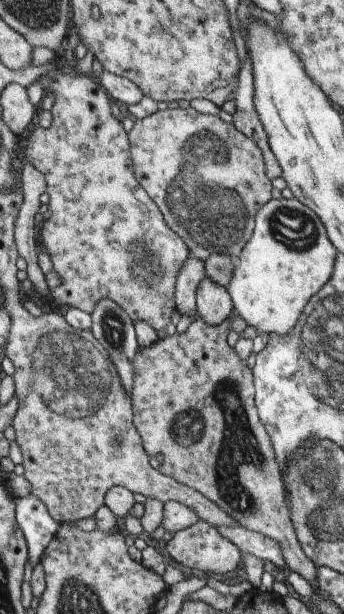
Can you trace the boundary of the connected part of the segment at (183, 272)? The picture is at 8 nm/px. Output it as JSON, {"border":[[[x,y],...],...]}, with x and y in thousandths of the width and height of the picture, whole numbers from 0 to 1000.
{"border":[[[552,414],[512,451],[506,482],[512,503],[526,513],[576,515],[570,474],[596,450],[593,427]]]}

